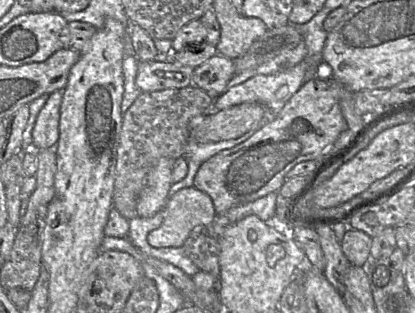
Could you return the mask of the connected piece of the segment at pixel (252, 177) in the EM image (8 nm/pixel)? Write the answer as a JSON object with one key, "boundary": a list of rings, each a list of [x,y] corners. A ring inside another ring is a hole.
{"boundary":[[[314,78],[305,82],[272,122],[246,141],[220,151],[201,164],[193,186],[210,196],[218,216],[232,207],[278,192],[285,175],[296,164],[315,160],[326,153],[344,129],[339,105],[342,87],[333,78]]]}

